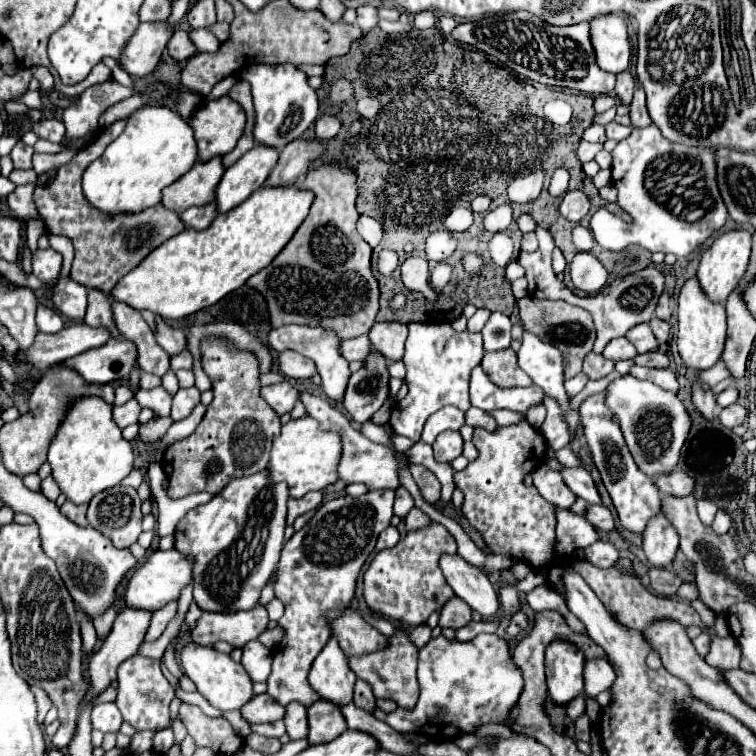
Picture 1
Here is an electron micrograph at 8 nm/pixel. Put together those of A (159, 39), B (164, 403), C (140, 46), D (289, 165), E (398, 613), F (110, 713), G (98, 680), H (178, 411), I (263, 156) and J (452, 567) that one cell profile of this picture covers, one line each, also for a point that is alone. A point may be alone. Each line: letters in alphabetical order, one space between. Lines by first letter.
A C
B
D
E
F
G
H
I
J

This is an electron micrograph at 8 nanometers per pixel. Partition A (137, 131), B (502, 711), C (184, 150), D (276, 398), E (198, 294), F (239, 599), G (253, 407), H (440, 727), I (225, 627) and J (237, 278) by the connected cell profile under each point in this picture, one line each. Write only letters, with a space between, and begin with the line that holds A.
A C
B H
D
E J
F
G
I

